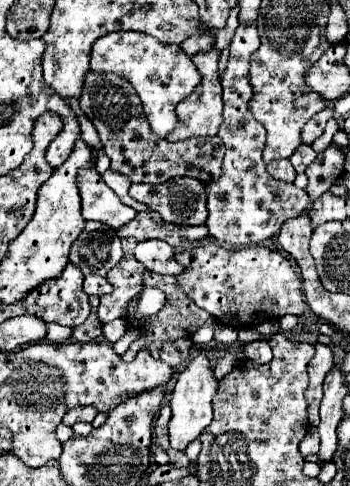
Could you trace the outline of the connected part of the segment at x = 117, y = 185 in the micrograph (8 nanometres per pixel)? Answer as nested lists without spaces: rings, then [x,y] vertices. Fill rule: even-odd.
[[[106,170],[104,174],[102,174],[102,178],[104,178],[104,182],[118,194],[118,198],[124,202],[124,204],[128,204],[128,206],[132,206],[136,212],[148,212],[148,214],[152,214],[152,218],[156,220],[156,222],[162,222],[162,218],[152,210],[150,212],[150,208],[146,208],[144,204],[140,204],[140,202],[134,202],[134,198],[130,198],[128,196],[128,188],[130,188],[130,180],[126,178],[126,176],[122,176],[122,174],[116,174],[116,172],[112,172],[112,170]]]

